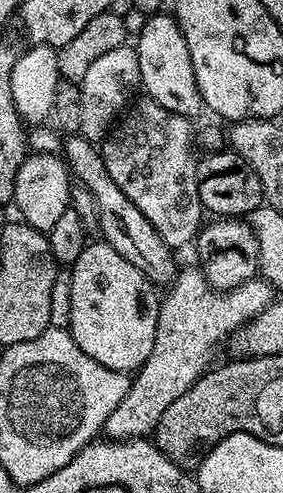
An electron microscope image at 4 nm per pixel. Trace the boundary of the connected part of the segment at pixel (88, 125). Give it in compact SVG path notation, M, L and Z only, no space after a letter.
M124 44L113 51L108 51L107 54L96 59L92 66L88 67L87 74L78 84L81 87L81 127L79 134L89 141L100 143L106 139L113 125L127 108L126 103L129 101L134 89L137 90L141 84L137 50L129 44Z

